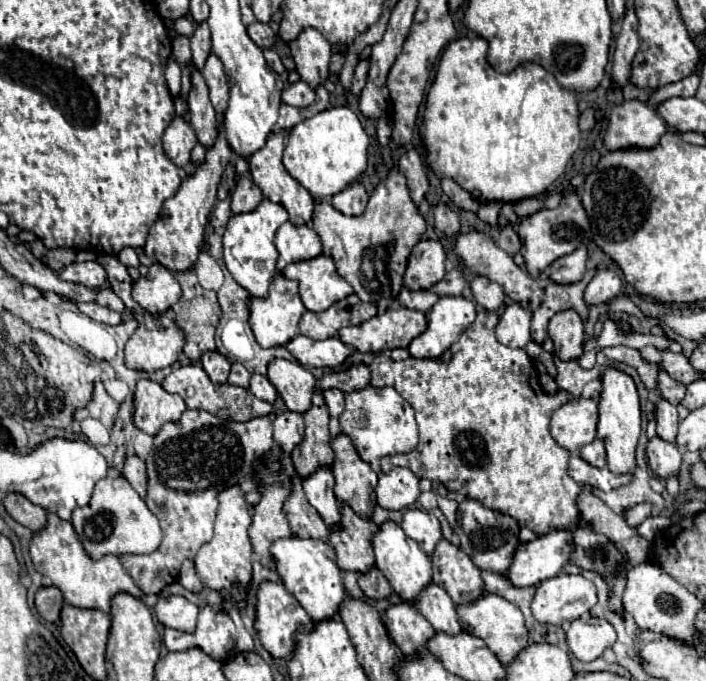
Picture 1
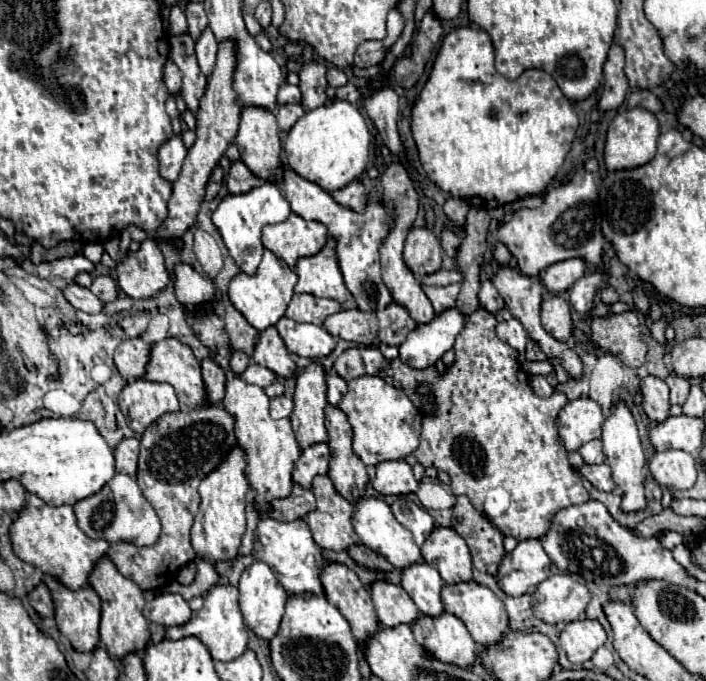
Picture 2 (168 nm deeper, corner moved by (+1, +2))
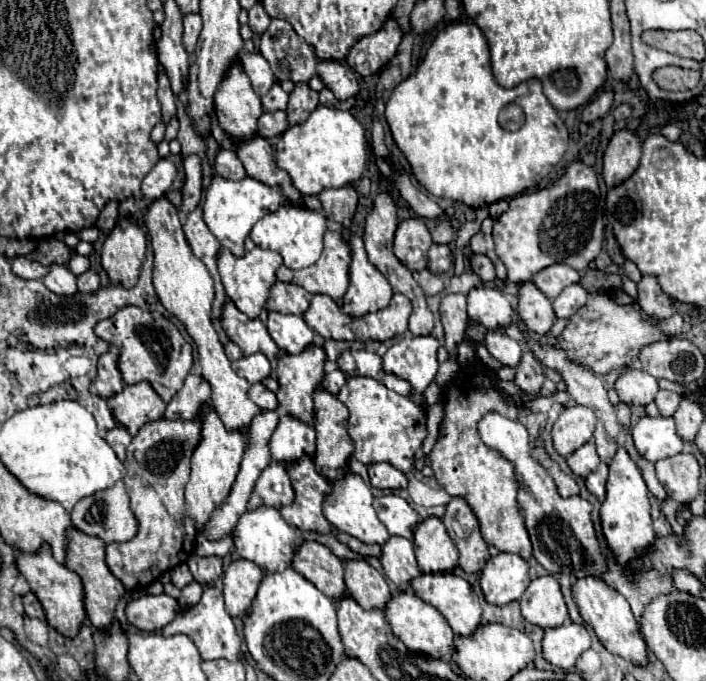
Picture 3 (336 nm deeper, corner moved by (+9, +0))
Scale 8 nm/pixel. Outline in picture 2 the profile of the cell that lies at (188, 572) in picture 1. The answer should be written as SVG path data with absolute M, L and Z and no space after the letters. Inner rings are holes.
M191 561L191 563L187 563L181 571L179 571L179 575L177 575L177 581L179 583L183 583L183 585L189 585L193 579L195 579L195 563Z

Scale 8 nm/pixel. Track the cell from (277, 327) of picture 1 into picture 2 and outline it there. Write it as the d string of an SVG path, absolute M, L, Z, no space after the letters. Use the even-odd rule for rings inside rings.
M265 249L263 259L255 271L255 275L237 273L229 283L229 299L233 307L245 315L245 319L257 329L263 331L265 327L275 325L283 315L285 307L289 305L289 299L293 297L293 287L297 283L297 275L289 269L289 265L279 259L273 251Z

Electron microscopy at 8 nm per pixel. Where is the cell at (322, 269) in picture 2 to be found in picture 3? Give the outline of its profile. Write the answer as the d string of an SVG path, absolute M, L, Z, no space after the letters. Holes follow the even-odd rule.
M327 231L327 247L311 267L291 271L289 283L305 287L311 295L329 295L341 305L349 285L349 247L339 231Z

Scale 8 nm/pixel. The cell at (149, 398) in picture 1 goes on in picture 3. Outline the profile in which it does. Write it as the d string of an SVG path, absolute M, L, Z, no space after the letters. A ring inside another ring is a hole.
M135 383L127 385L121 393L107 399L115 419L131 433L135 435L139 427L147 421L161 419L165 413L165 401L155 393L155 389L147 383Z

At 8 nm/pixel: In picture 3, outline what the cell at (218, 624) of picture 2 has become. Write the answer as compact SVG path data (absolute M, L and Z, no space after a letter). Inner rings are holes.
M205 587L203 597L197 605L177 613L177 617L163 627L163 635L177 635L183 633L187 635L199 649L201 657L205 661L213 659L227 659L227 661L237 661L239 649L241 649L241 637L237 635L233 618L225 611L223 591L219 587Z

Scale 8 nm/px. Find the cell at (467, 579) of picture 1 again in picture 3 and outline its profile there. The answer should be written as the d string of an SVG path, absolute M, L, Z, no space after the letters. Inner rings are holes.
M429 517L417 525L413 543L417 547L415 557L423 573L451 573L459 565L457 547L437 517Z

